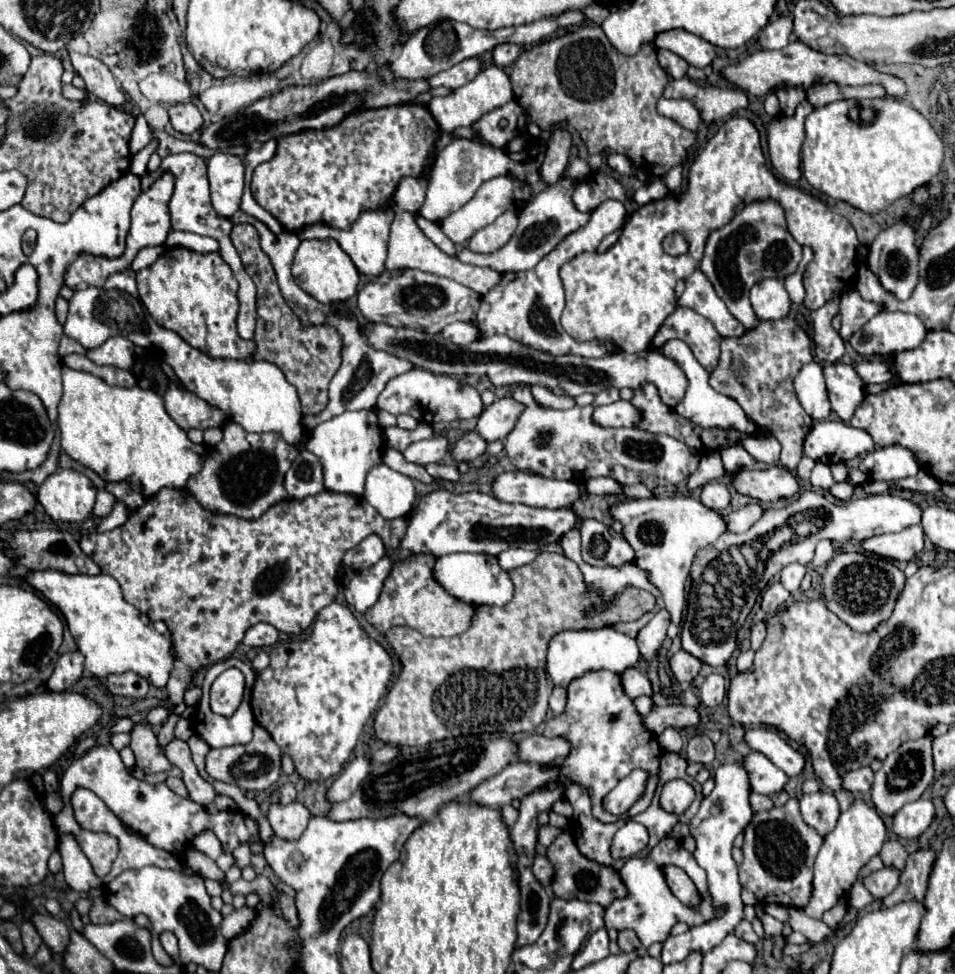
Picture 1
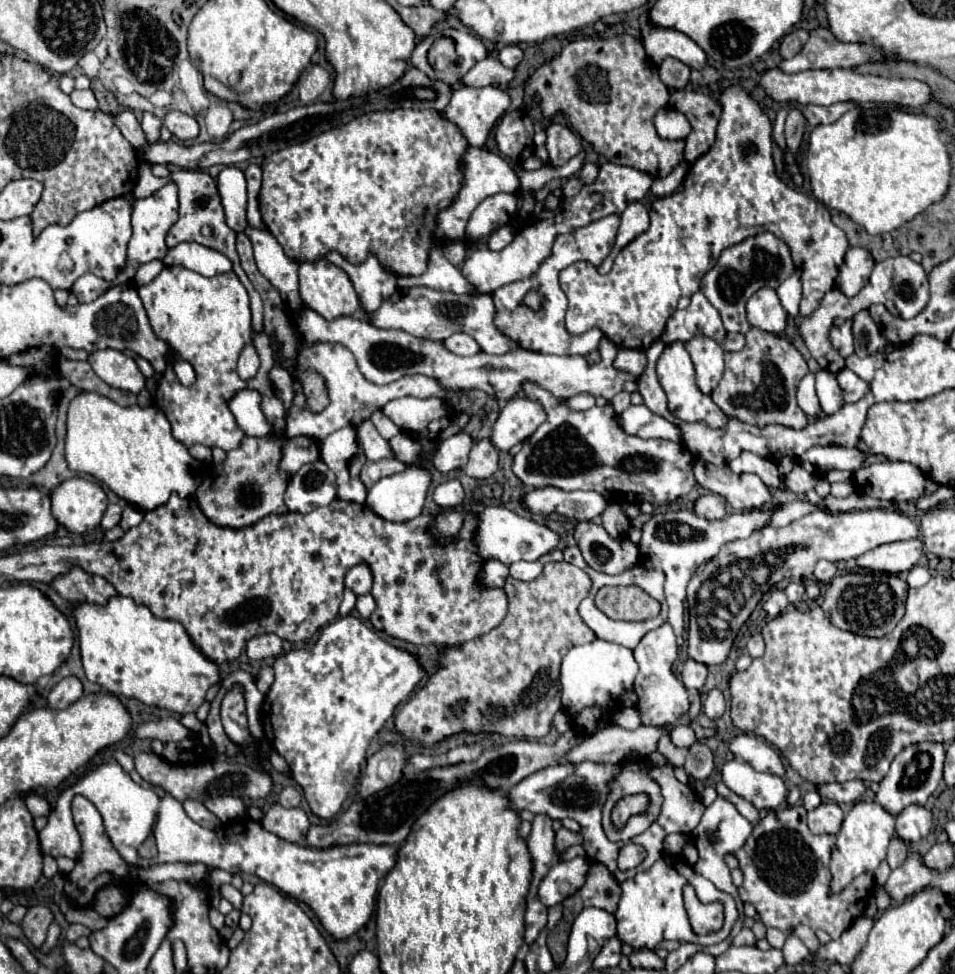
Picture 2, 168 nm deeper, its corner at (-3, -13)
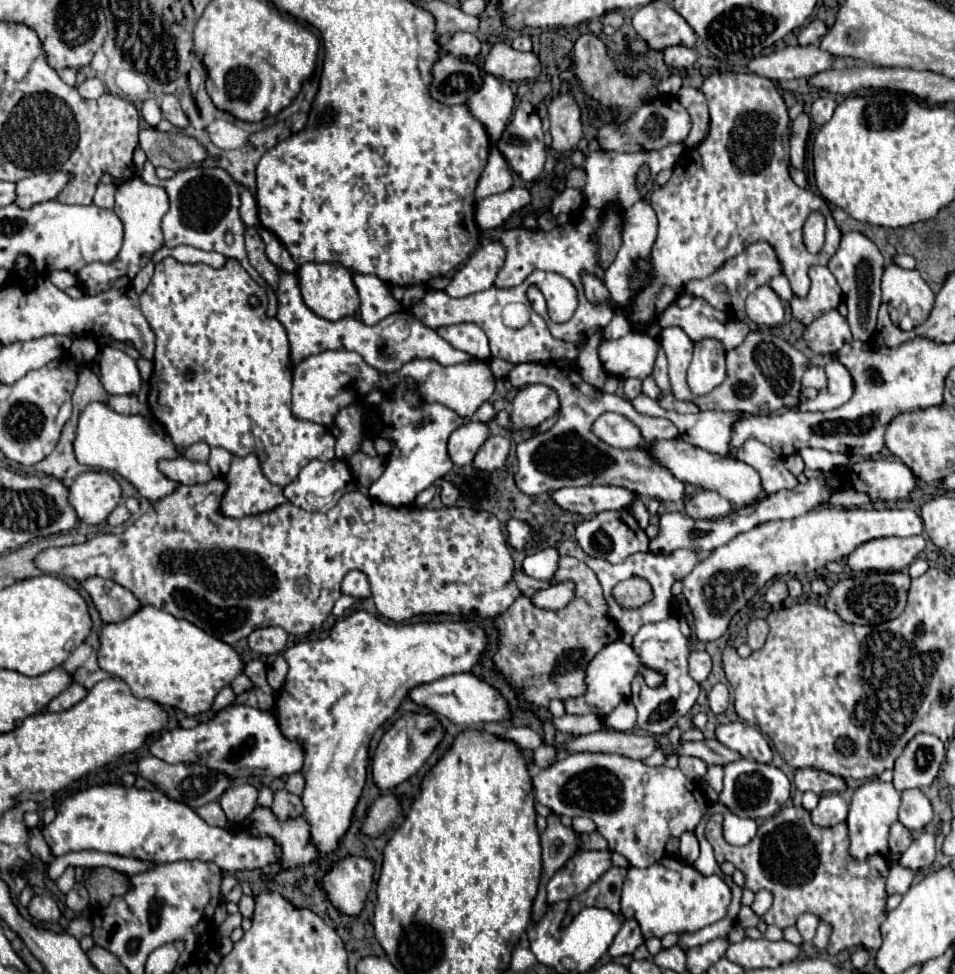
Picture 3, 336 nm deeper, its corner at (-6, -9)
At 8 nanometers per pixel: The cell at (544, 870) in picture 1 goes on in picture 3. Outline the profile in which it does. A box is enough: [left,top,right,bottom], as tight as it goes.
[547,851,611,903]

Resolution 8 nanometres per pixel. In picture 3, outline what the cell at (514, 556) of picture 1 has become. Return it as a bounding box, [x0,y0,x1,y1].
[523,547,559,581]

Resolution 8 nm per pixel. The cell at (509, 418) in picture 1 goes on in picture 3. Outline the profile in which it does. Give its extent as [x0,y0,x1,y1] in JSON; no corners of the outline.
[511,383,559,429]

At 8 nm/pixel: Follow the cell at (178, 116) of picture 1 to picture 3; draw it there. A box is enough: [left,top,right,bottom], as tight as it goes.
[159,95,189,129]

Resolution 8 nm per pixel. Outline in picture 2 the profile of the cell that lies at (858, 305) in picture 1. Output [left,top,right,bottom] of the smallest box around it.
[830,319,854,357]

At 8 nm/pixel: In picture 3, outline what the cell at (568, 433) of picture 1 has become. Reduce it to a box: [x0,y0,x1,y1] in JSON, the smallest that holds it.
[509,363,683,501]

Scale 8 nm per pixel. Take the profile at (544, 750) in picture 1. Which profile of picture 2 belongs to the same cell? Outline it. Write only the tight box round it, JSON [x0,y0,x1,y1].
[564,725,670,765]

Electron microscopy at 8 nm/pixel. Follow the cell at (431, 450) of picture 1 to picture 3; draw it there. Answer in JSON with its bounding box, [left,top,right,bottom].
[449,423,491,465]

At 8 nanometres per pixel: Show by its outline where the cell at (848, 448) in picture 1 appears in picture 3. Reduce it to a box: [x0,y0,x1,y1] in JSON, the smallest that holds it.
[799,449,849,471]

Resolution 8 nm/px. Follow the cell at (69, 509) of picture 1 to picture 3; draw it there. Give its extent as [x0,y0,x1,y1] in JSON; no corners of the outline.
[69,471,121,525]

